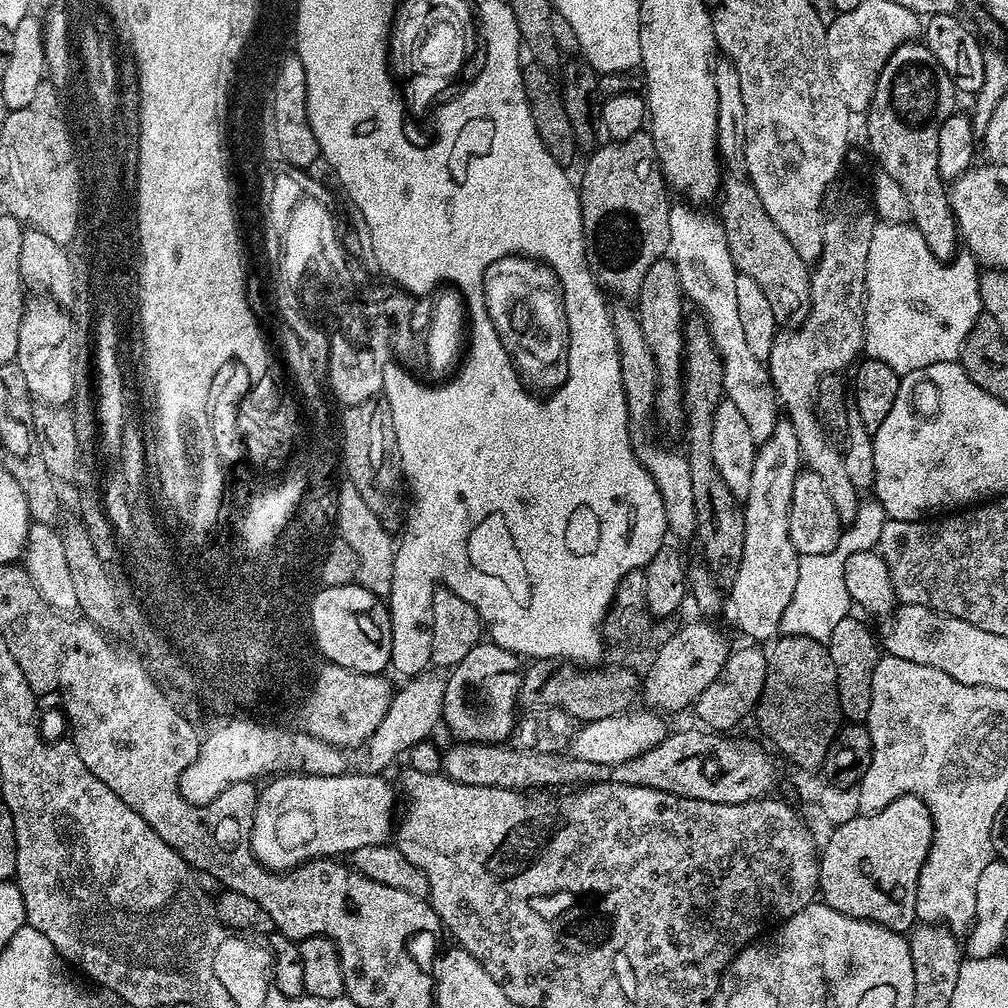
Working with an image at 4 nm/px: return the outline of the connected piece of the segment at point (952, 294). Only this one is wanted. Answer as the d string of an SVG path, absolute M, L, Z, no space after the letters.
M877 223L874 230L874 238L870 238L870 258L866 262L866 290L868 291L868 297L864 303L863 351L866 353L867 359L886 362L886 366L890 366L890 370L901 374L922 370L926 366L934 366L934 362L959 361L962 346L966 342L970 330L976 325L976 319L980 317L982 311L980 306L980 277L978 275L978 261L976 257L971 252L964 250L947 262L938 259L930 250L930 246L926 246L926 238L922 238L922 234L911 223Z

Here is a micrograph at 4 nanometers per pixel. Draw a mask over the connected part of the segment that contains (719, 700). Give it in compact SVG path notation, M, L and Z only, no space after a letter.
M756 644L736 647L729 653L718 678L702 692L694 705L694 713L700 718L699 723L709 731L728 732L747 713L755 709L760 700L762 686L768 673L767 651Z

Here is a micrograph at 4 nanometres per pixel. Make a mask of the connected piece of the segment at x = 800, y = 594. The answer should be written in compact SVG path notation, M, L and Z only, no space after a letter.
M841 544L830 554L812 554L798 559L798 578L792 600L784 612L779 631L788 636L804 636L827 641L842 618L849 615L852 601L844 580L844 564L849 556L847 545Z

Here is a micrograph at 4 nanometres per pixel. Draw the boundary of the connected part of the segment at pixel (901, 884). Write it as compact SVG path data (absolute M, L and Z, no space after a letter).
M899 796L890 806L877 812L859 814L848 822L833 827L828 841L822 844L820 858L820 890L823 903L850 918L869 920L891 932L911 933L916 919L918 874L932 845L932 815L916 796Z

